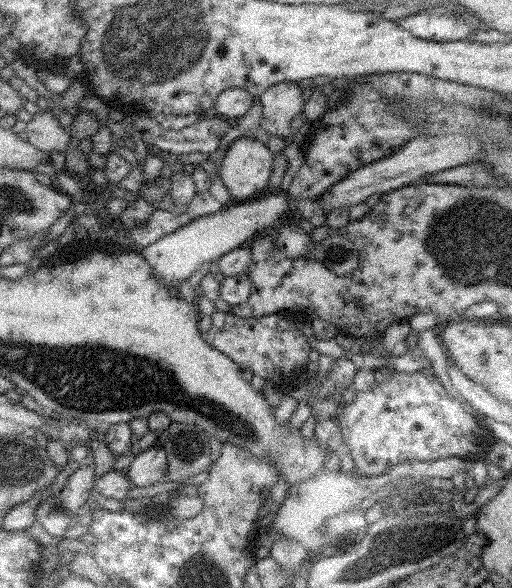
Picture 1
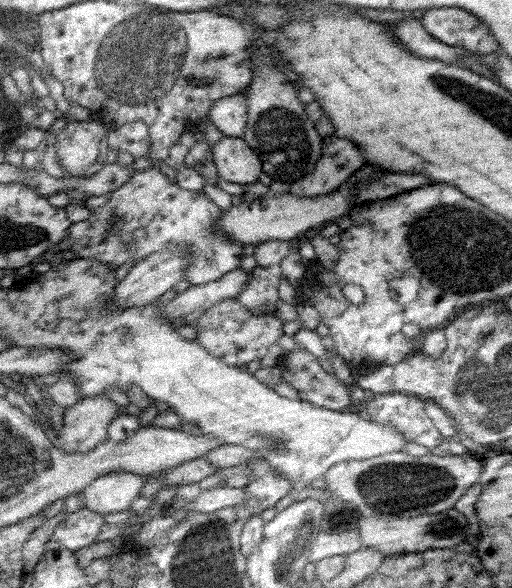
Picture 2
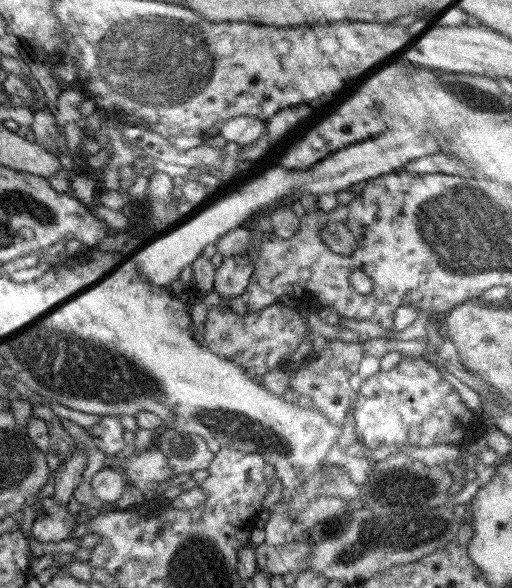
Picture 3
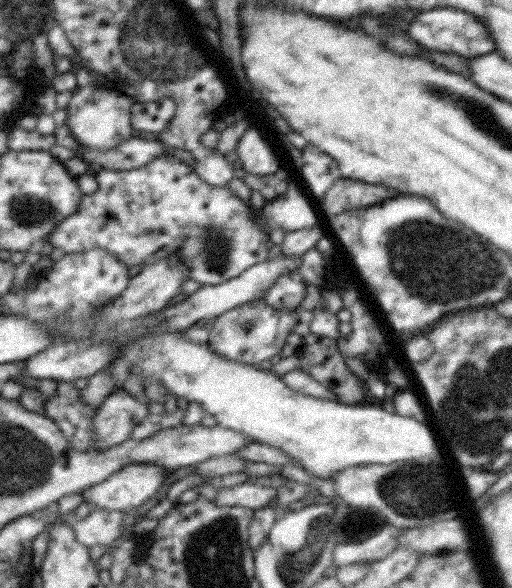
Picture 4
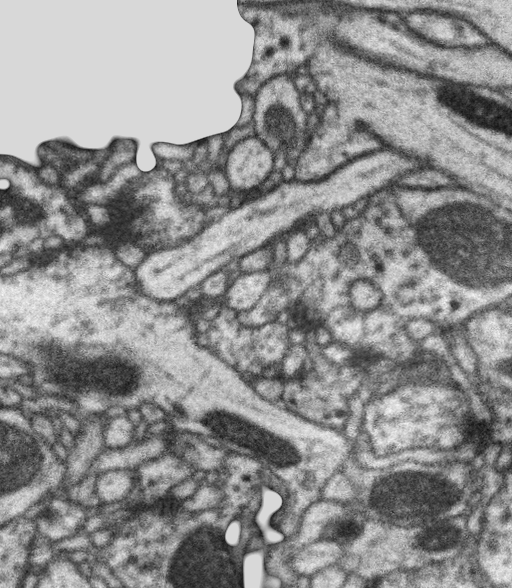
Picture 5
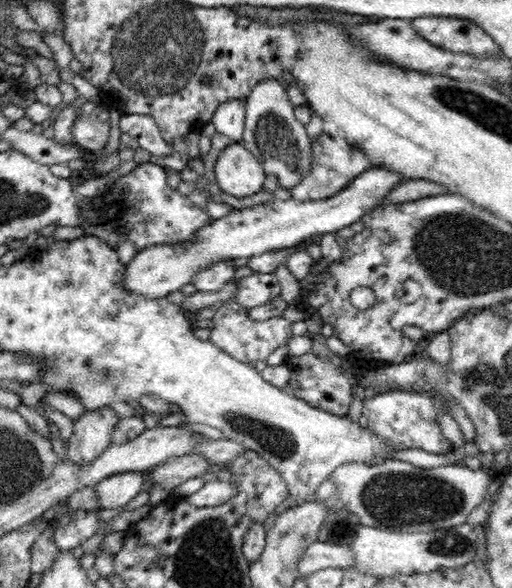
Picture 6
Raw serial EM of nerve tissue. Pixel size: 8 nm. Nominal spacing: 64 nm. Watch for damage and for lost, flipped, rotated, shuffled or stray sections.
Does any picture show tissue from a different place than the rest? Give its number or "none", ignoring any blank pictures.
none

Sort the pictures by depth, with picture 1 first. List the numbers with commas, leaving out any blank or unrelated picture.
1, 3, 5, 6, 2, 4

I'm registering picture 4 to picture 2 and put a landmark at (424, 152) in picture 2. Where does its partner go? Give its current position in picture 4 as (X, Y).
(403, 161)

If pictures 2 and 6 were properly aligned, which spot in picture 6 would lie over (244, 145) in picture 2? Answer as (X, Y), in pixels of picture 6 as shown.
(243, 153)

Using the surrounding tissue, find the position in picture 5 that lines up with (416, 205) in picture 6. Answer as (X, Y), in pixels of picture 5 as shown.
(413, 195)

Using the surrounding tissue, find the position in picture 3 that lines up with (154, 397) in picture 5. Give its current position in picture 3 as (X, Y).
(148, 401)

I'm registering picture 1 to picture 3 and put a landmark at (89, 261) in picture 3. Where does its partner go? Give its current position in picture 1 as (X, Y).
(78, 255)

